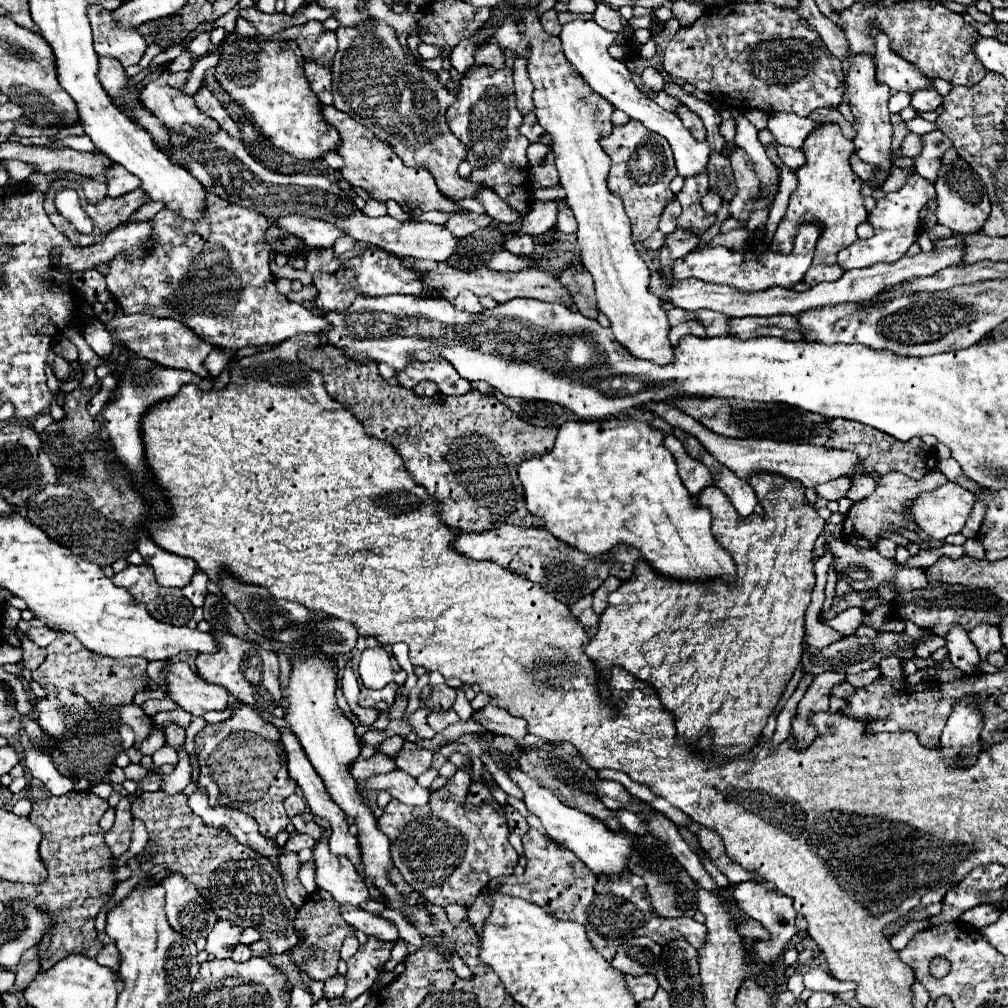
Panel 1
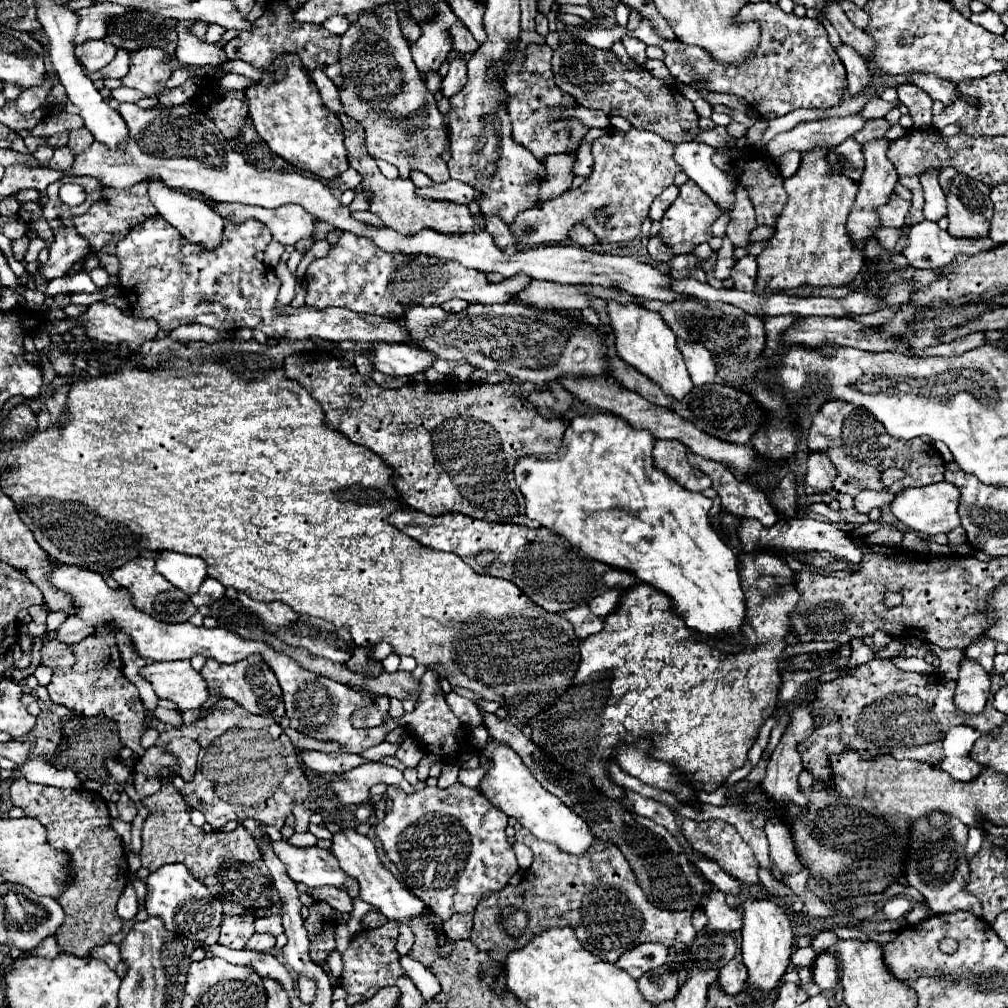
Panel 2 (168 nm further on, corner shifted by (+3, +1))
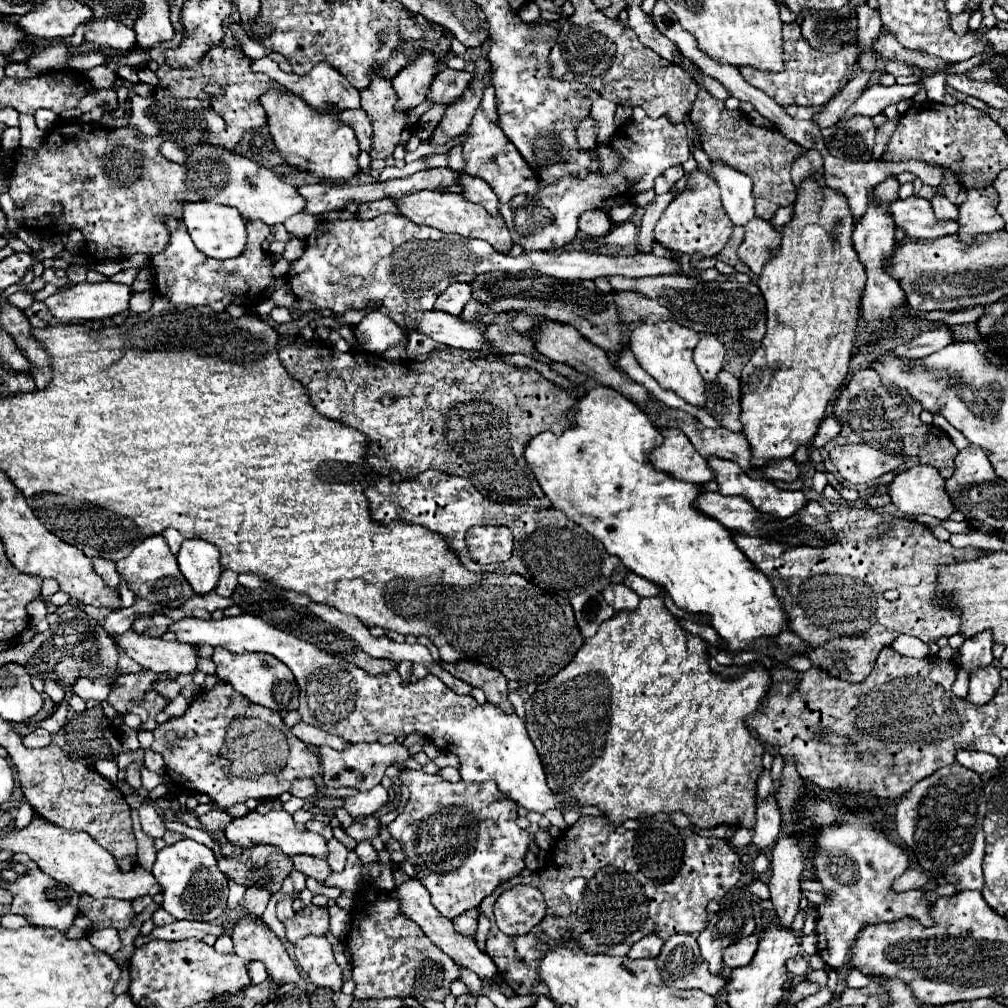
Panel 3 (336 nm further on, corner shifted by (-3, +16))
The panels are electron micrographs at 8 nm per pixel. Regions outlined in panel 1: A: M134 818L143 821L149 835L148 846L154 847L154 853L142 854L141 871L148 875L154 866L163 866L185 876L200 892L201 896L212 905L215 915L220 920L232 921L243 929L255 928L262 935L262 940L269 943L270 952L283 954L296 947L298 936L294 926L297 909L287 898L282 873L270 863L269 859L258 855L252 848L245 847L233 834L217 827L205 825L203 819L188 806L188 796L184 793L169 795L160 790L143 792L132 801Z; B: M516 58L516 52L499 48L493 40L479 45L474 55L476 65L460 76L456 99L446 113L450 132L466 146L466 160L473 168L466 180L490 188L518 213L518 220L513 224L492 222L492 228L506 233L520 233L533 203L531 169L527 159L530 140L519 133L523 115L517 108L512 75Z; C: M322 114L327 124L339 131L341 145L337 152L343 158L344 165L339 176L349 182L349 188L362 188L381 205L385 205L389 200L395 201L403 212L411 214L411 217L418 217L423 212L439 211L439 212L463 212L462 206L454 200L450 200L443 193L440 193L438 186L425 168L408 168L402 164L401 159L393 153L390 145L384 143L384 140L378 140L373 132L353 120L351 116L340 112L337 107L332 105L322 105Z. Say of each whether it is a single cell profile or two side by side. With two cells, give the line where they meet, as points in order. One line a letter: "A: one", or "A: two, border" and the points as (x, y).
A: one
B: two, border (503, 49), (504, 63), (500, 66), (475, 66)
C: one

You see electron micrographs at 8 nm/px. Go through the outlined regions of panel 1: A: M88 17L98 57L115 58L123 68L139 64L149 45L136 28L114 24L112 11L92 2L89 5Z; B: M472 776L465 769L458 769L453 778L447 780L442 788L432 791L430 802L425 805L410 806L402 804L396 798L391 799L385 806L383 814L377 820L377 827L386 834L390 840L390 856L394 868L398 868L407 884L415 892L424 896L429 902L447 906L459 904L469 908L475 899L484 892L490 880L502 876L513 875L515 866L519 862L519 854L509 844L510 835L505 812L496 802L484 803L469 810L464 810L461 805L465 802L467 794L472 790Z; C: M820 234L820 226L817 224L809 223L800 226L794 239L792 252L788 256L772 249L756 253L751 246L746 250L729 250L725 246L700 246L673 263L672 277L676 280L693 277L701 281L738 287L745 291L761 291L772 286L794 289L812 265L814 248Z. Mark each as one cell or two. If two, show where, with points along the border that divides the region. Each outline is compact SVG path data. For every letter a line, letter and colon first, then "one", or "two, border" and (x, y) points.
A: one
B: one
C: one

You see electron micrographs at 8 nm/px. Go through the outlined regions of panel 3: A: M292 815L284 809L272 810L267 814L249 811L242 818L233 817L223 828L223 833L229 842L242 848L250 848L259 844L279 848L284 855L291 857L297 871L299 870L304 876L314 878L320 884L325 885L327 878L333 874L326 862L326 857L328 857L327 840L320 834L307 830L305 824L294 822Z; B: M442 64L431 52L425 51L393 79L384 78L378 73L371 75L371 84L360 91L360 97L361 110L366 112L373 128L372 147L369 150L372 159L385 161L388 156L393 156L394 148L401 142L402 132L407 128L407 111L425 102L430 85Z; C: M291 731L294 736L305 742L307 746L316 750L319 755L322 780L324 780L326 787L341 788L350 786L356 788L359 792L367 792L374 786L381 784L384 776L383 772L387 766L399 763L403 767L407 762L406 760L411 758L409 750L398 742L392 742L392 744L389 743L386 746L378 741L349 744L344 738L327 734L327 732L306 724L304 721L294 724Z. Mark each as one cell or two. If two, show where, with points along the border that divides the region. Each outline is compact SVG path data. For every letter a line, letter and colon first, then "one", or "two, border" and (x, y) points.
A: two, border (291, 857), (297, 854), (306, 854), (316, 855), (319, 858), (325, 859)
B: two, border (391, 79), (391, 87), (396, 97), (395, 106), (400, 111), (406, 112)
C: two, border (349, 745), (342, 749), (335, 749), (328, 745), (319, 745), (315, 749)

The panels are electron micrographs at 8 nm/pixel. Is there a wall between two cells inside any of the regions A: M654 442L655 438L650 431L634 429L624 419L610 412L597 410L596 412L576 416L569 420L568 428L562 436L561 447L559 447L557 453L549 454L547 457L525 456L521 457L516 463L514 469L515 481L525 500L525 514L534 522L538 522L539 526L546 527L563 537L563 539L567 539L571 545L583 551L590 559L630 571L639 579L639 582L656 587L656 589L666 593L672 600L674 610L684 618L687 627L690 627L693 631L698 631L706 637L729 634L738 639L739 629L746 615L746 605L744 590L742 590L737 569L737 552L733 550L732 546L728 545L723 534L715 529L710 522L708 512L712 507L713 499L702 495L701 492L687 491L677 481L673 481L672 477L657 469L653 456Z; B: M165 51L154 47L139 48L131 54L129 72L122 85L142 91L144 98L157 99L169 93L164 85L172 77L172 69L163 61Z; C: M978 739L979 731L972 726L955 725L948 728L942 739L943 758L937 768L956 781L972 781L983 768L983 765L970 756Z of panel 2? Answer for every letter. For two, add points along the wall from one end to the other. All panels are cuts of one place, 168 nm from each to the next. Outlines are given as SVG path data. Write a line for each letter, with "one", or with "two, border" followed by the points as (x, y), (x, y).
A: one
B: one
C: one

